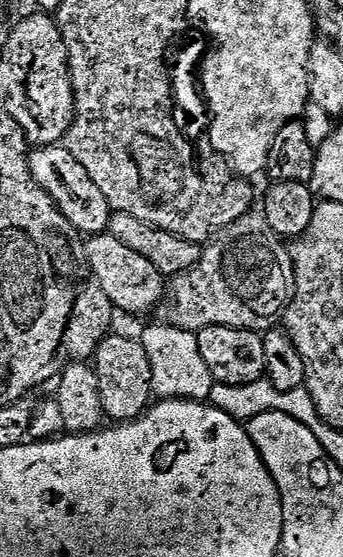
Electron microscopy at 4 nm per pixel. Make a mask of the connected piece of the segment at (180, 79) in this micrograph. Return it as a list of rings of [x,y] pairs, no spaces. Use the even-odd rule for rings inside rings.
[[[188,19],[182,25],[181,31],[177,31],[169,39],[169,47],[162,54],[166,65],[165,71],[169,76],[168,92],[171,97],[172,120],[184,142],[196,150],[200,148],[201,143],[209,141],[209,137],[205,133],[203,109],[199,103],[203,98],[205,81],[205,77],[199,75],[199,65],[207,65],[207,61],[211,61],[211,57],[215,57],[215,53],[219,53],[219,41],[215,41],[215,33],[211,33],[211,29],[207,29],[207,25]]]

